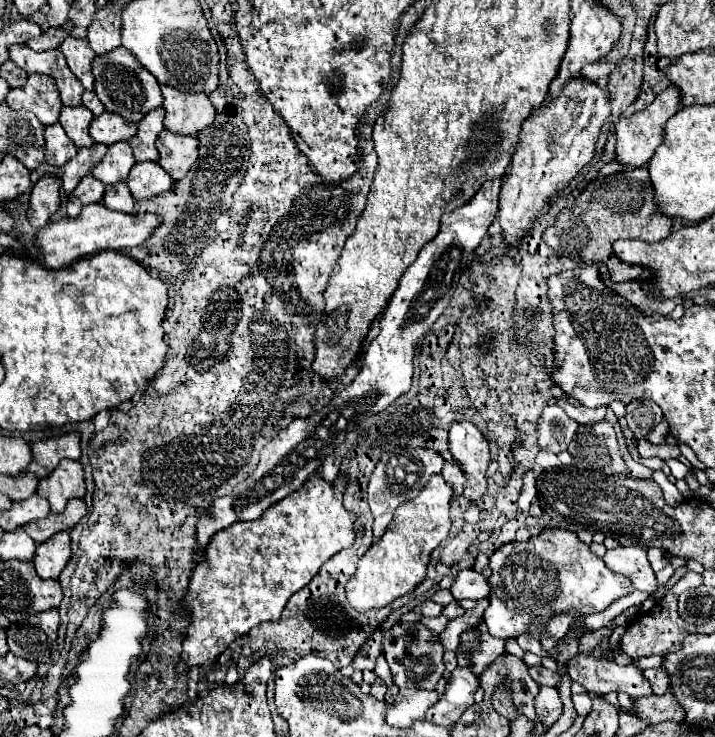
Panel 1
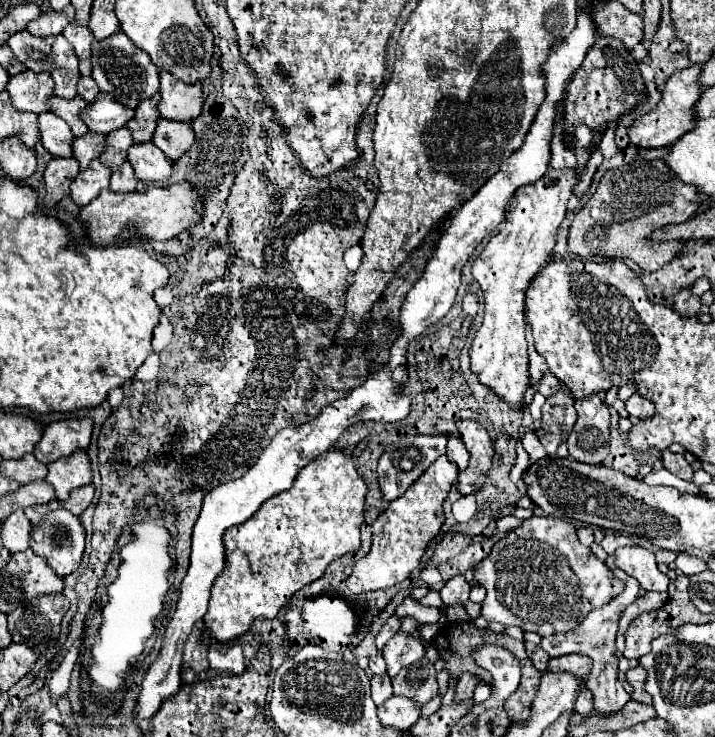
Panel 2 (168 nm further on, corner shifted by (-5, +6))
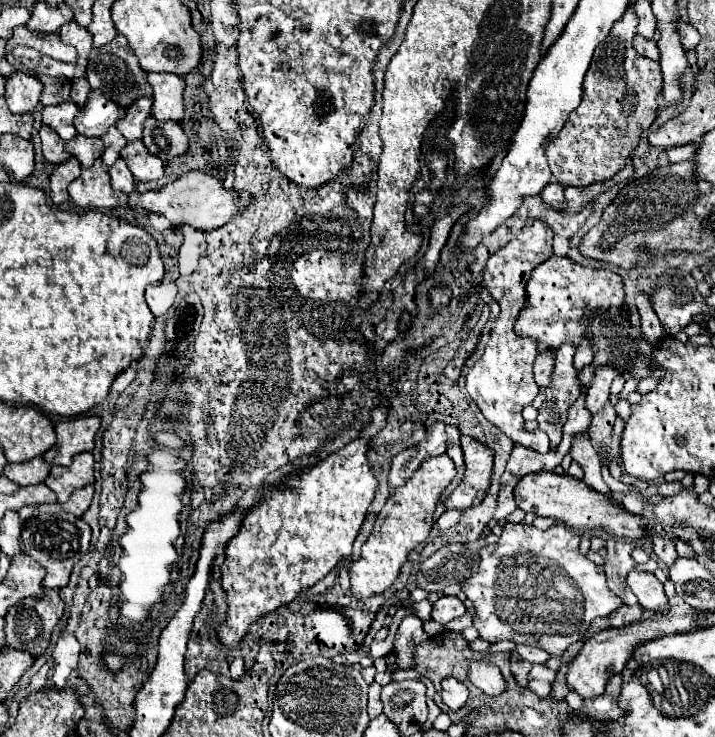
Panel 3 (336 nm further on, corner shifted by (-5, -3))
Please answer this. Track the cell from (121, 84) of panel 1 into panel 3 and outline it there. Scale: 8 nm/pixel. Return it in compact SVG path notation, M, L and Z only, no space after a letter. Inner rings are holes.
M116 35L114 41L108 45L92 49L88 59L86 79L92 89L100 89L120 107L130 107L130 103L134 103L140 97L152 97L152 87L146 83L146 73L140 69L136 55L130 51L130 45L122 35Z

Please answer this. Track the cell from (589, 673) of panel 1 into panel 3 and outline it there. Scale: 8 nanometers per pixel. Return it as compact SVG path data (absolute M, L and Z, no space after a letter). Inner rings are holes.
M534 665L530 675L528 675L528 689L536 693L538 697L548 697L552 691L556 671L544 667L544 665Z

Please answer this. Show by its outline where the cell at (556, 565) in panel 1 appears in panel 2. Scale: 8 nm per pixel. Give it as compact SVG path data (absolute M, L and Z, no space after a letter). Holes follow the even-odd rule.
M532 516L524 520L520 528L498 540L492 552L478 564L474 578L488 592L482 602L484 620L500 622L504 626L520 626L524 632L536 632L540 636L574 630L574 626L578 626L578 622L582 622L590 610L608 604L624 590L624 582L618 580L614 572L602 560L598 560L588 546L580 544L576 528L570 522L546 516Z

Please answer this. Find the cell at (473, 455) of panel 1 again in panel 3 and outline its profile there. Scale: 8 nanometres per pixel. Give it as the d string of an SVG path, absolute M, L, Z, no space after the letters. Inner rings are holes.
M462 435L462 451L464 451L466 473L464 473L464 479L460 481L460 485L444 501L446 509L464 511L468 507L482 503L482 499L486 497L486 491L490 487L494 451L490 447L486 447L484 443L478 443L476 439L466 437L466 435Z

